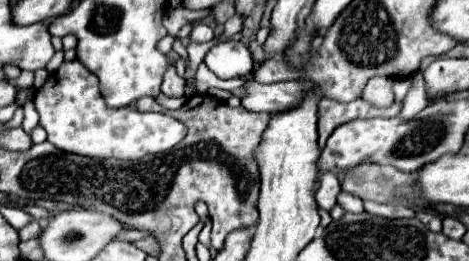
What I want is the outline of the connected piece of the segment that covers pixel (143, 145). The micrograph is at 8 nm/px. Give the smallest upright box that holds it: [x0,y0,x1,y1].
[34,60,186,160]

